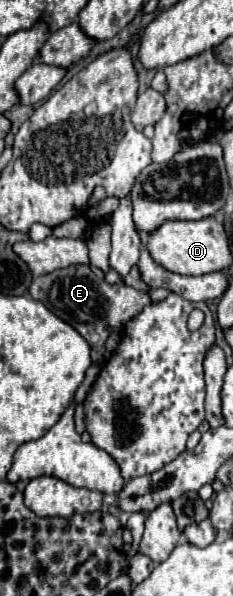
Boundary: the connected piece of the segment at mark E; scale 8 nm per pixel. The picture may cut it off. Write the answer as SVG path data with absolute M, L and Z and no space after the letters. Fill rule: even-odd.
M74 265L70 269L58 269L54 273L36 277L30 285L30 295L36 301L44 303L56 317L72 325L88 341L94 353L104 347L104 341L108 337L108 331L106 331L108 325L122 331L126 321L130 321L146 305L150 305L148 291L140 291L124 283L110 285L104 279L96 277L86 265Z

